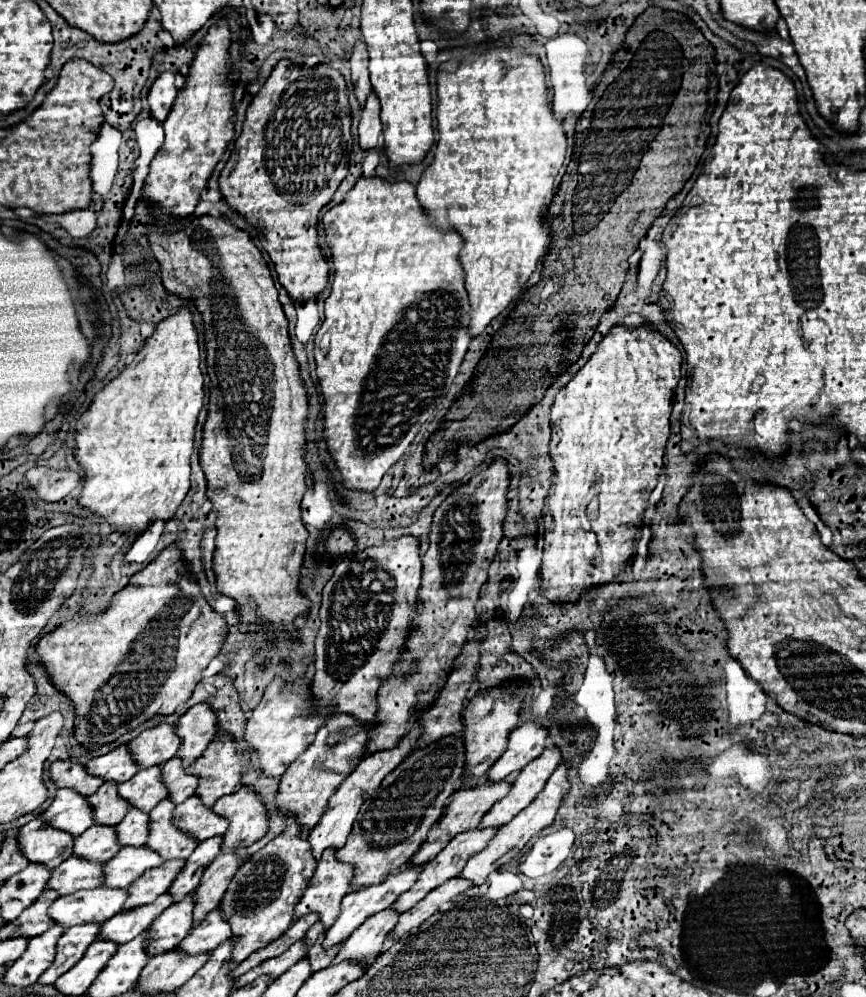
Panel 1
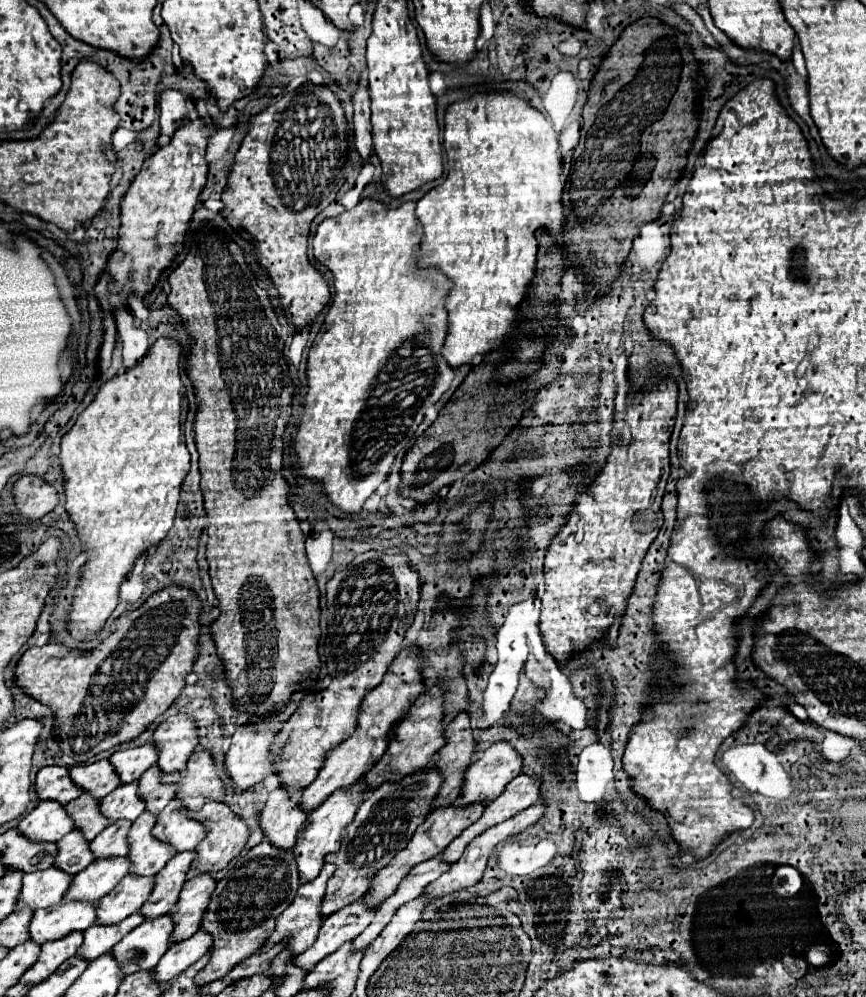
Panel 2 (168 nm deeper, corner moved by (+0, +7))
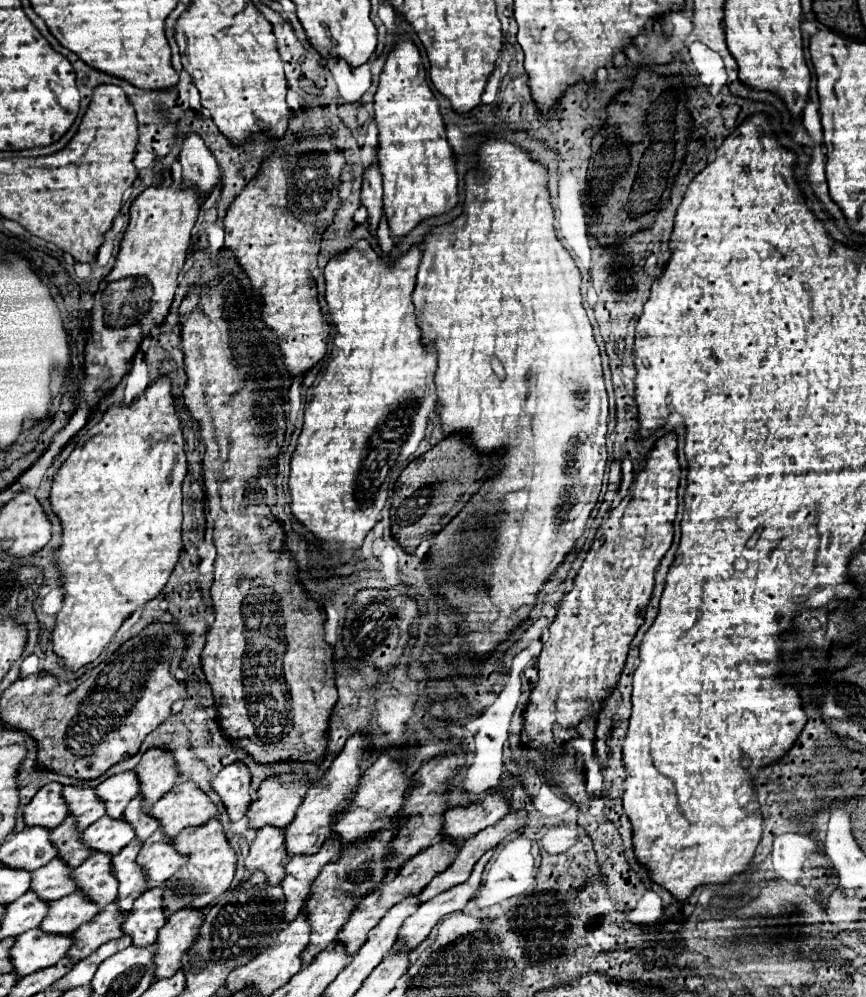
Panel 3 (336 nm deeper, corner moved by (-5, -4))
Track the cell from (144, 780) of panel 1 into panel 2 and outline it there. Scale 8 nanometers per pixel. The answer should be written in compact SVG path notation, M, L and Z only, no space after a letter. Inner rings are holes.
M131 781L127 785L119 785L101 801L101 813L111 821L129 819L135 821L145 811L143 799L139 797L139 783Z

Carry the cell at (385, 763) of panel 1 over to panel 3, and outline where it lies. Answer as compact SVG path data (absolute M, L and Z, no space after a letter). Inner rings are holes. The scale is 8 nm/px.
M330 838L324 842L318 854L312 856L294 856L288 860L286 868L286 878L280 882L284 890L284 922L292 922L302 906L308 900L308 892L320 870L340 852L340 844L336 838Z

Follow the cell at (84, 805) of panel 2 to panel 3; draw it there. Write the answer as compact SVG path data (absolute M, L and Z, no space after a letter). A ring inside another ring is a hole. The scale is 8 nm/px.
M66 816L62 824L52 830L52 844L56 844L58 858L62 858L70 868L78 868L92 854L84 844L80 844L74 816Z

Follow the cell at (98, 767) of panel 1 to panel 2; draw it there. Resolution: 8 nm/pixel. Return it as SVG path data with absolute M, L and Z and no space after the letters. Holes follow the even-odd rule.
M99 759L91 765L71 767L69 773L71 773L71 779L79 787L83 787L85 791L91 791L97 799L103 799L107 793L111 793L121 783L109 759Z

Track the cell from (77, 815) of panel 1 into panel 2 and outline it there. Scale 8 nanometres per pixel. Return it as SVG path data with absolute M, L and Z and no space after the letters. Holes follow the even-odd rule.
M41 801L21 819L17 829L33 841L59 841L71 829L75 829L75 825L71 825L71 817L67 817L65 805L55 801Z

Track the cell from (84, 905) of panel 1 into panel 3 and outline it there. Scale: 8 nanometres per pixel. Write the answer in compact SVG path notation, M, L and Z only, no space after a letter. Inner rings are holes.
M40 928L24 932L10 948L10 960L14 966L12 972L24 978L28 974L38 972L40 968L50 968L66 956L70 944L70 936L50 936L44 934Z

